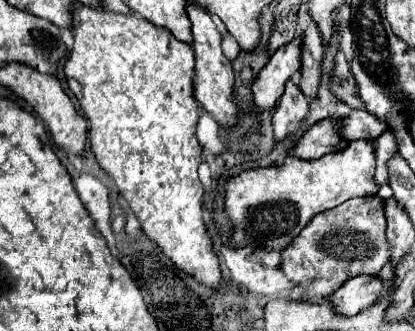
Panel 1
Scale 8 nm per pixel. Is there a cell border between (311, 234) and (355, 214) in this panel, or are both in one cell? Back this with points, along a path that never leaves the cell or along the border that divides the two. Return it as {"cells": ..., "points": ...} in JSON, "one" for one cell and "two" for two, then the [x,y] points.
{"cells":"one","points":[[310,232]]}

